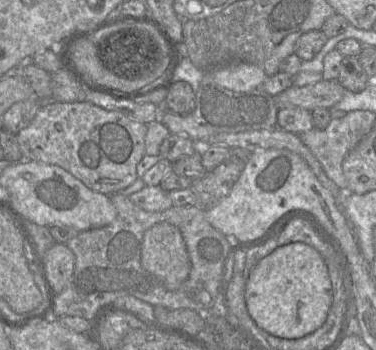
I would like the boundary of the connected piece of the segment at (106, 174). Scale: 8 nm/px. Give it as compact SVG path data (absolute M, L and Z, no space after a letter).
M42 102L32 122L16 134L24 160L57 165L105 195L118 193L136 181L136 167L146 155L146 124L90 102Z

